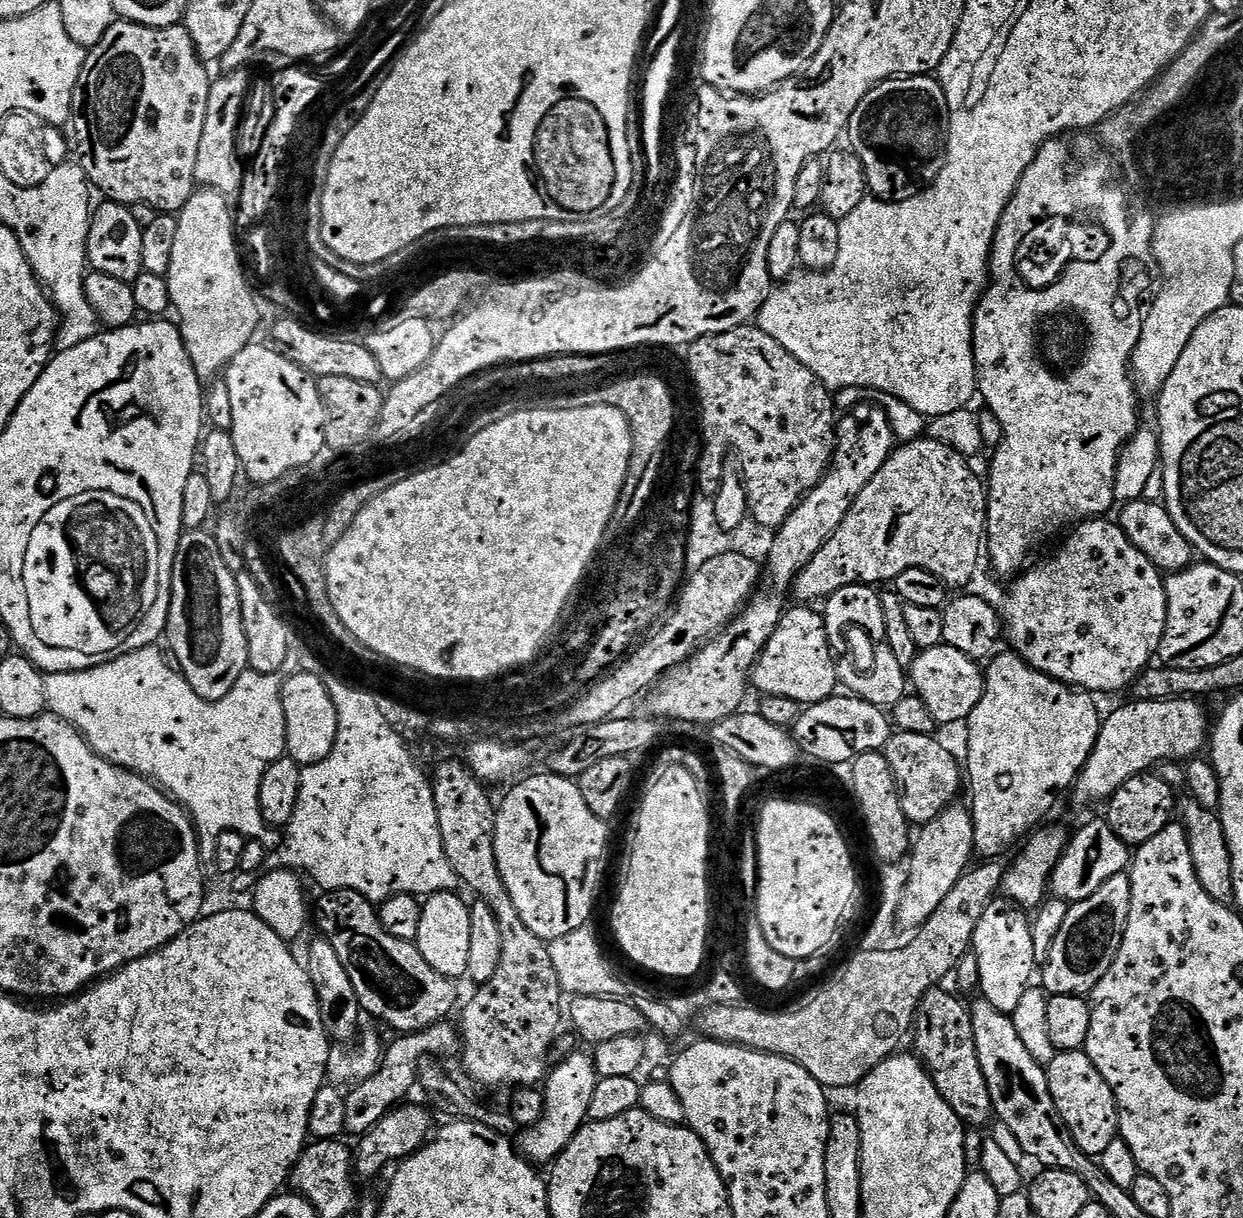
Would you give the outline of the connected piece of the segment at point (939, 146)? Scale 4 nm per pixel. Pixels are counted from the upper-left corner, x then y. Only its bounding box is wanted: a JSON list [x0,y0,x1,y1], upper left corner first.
[846,75,948,204]

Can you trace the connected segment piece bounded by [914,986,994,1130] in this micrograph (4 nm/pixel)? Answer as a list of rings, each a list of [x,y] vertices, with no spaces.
[[[940,986],[931,988],[922,998],[914,1025],[914,1052],[928,1069],[934,1086],[938,1086],[938,1094],[946,1098],[950,1110],[958,1114],[964,1125],[980,1130],[983,1124],[988,1126],[993,1123],[994,1113],[986,1074],[982,1074],[982,1062],[978,1062],[978,1046],[974,1046],[972,1013],[959,995],[951,996],[944,990]]]

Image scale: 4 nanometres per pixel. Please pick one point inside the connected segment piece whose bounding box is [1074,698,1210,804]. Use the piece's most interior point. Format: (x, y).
(1132, 739)

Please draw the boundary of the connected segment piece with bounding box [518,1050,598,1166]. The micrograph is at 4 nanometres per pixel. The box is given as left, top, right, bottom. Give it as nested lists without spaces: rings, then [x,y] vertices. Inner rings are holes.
[[[574,1050],[570,1055],[559,1061],[560,1065],[551,1069],[550,1075],[543,1081],[542,1091],[545,1100],[544,1115],[532,1127],[525,1127],[518,1139],[518,1151],[525,1160],[533,1165],[551,1165],[557,1156],[566,1150],[566,1146],[574,1138],[574,1134],[588,1120],[590,1097],[594,1094],[594,1086],[598,1079],[596,1062],[580,1050]]]

